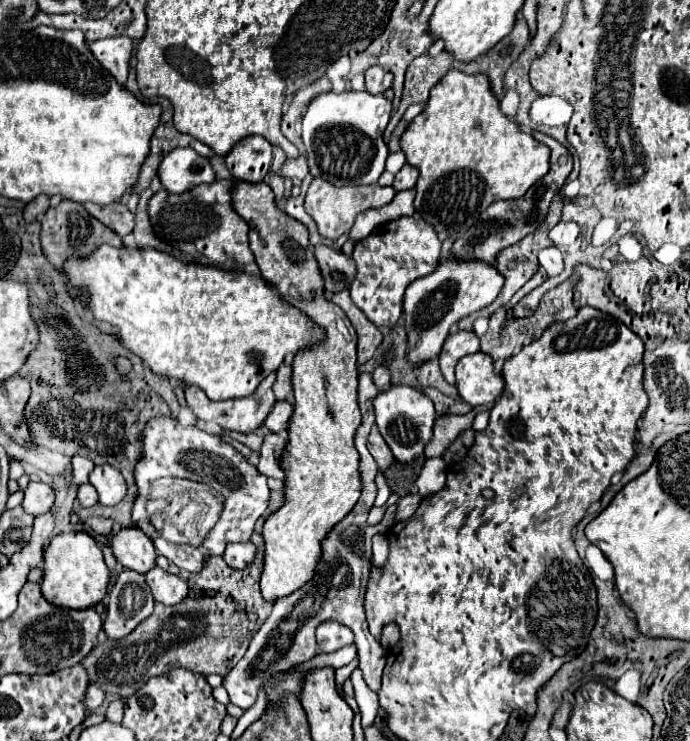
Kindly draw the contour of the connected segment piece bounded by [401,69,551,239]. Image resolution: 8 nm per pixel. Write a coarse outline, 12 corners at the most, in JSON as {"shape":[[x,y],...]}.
{"shape":[[451,69],[401,137],[457,237],[549,171],[487,75]]}

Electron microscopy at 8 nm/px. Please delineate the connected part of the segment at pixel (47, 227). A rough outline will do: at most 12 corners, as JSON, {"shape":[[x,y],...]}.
{"shape":[[63,199],[41,219],[41,245],[61,269],[71,255],[123,245],[81,203]]}

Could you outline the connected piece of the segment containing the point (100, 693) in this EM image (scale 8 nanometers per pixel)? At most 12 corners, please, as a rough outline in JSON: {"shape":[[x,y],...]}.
{"shape":[[97,685],[87,689],[87,707],[89,713],[97,709],[105,699],[105,691],[97,689]]}

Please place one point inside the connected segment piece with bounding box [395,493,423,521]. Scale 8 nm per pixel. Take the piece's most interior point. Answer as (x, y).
(407, 505)

